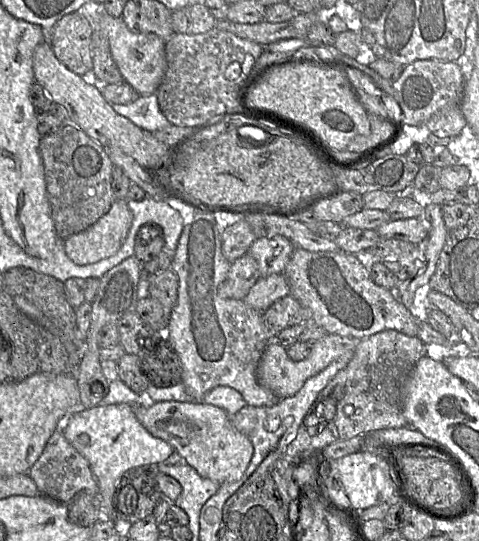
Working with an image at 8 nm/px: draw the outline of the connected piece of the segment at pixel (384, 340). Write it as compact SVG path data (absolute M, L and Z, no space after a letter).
M385 330L358 340L352 359L319 393L295 438L287 445L284 455L280 458L294 464L300 459L311 458L318 449L322 450L336 441L348 440L376 430L409 426L403 414L404 388L417 362L423 356L426 356L426 345L417 336L410 337L396 330Z

